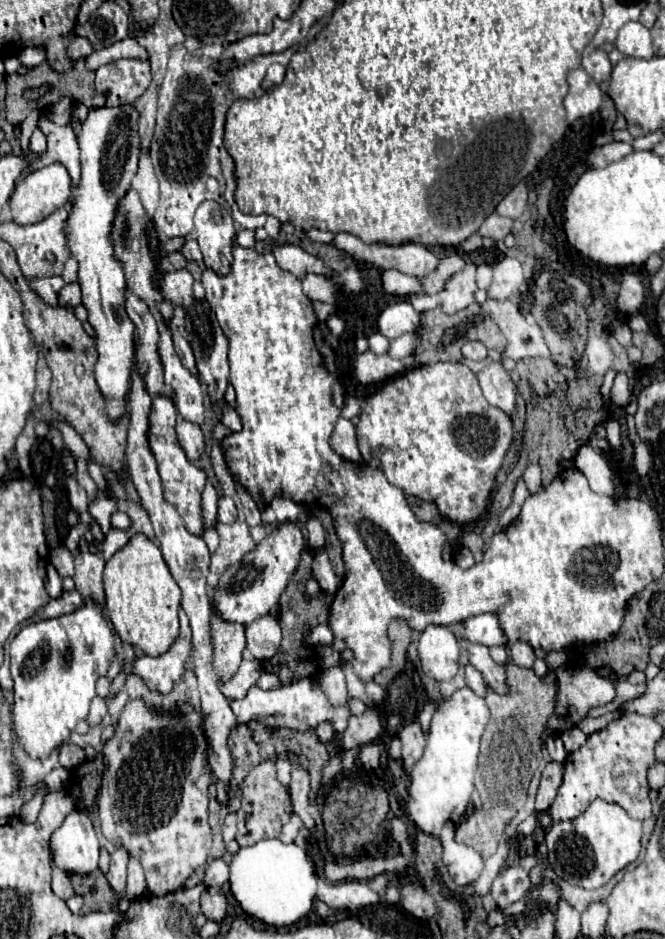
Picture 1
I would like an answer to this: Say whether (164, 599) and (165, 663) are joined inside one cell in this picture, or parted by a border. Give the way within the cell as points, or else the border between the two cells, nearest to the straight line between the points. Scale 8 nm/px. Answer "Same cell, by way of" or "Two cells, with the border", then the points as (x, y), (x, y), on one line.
Two cells, with the border (138, 654), (156, 657), (170, 649), (170, 646), (174, 644), (179, 634), (178, 612), (181, 609)

